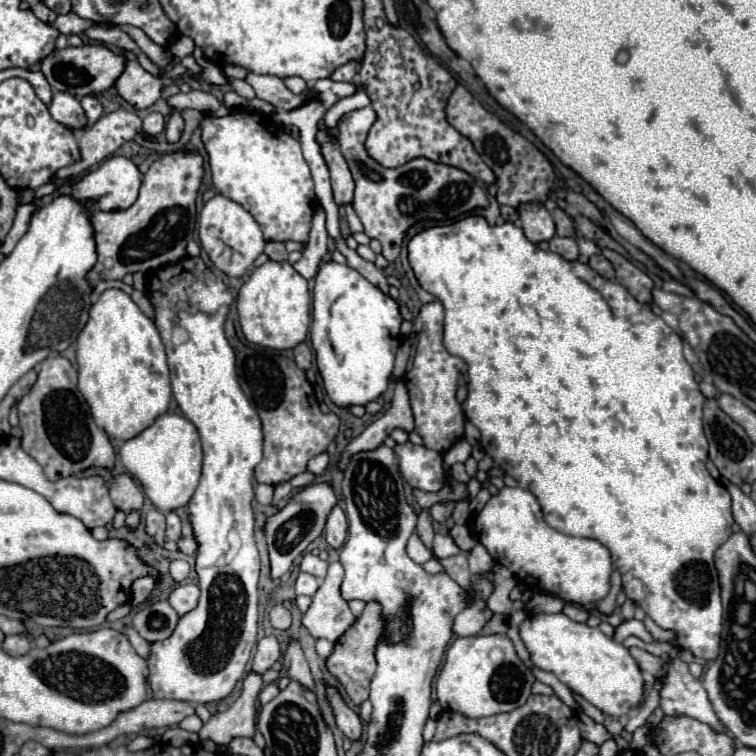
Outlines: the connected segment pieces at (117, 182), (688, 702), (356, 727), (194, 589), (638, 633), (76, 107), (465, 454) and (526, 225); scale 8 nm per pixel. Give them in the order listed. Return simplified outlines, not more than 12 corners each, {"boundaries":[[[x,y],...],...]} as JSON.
{"boundaries":[[[108,157],[74,185],[72,197],[118,211],[138,199],[142,173]],[[674,659],[662,679],[660,709],[726,731],[702,681]],[[326,685],[338,729],[360,739],[360,717],[346,705],[336,687]],[[178,585],[168,603],[186,615],[198,605],[200,587]],[[624,621],[616,627],[614,639],[624,641],[630,635],[644,643],[654,641],[642,621]],[[56,91],[48,109],[70,129],[86,127],[80,99]],[[456,441],[442,453],[444,465],[464,463],[470,457],[470,443]],[[538,201],[518,207],[520,225],[532,243],[554,237],[552,215]]]}

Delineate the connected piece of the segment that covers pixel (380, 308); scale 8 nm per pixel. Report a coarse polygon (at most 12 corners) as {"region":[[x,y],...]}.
{"region":[[348,265],[316,275],[310,339],[330,401],[388,389],[396,301]]}

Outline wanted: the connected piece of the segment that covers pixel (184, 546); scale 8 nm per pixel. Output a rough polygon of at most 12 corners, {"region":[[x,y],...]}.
{"region":[[190,519],[184,521],[178,547],[186,555],[194,555],[198,543],[192,533]]}

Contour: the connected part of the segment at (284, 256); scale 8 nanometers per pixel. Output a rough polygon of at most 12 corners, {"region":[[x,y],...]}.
{"region":[[266,243],[264,253],[272,261],[288,261],[284,243]]}

